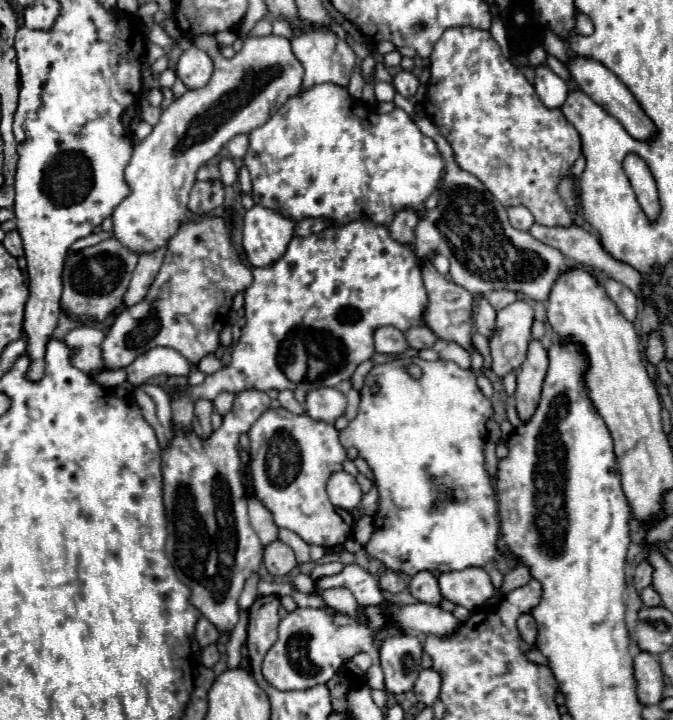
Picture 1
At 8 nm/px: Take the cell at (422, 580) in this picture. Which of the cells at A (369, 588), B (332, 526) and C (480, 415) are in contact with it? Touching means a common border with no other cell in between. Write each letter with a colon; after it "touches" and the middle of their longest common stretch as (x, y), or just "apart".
A: apart
B: apart
C: touches (420, 571)

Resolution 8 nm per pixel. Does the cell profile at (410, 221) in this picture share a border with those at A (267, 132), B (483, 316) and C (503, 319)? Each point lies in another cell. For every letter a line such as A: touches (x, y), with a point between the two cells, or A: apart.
A: touches (403, 210)
B: apart
C: apart

